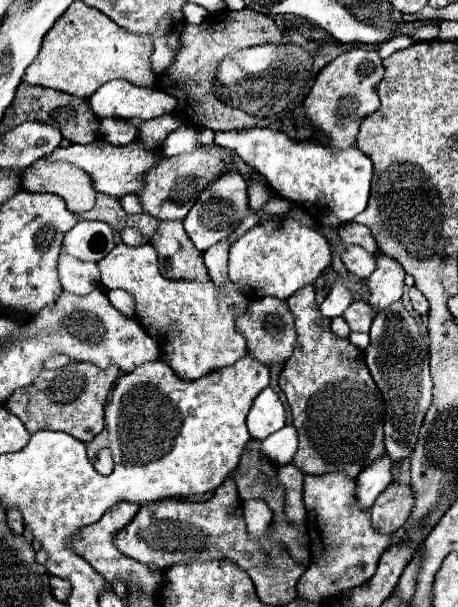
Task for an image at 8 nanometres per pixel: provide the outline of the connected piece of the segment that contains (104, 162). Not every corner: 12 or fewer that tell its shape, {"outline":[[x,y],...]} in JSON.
{"outline":[[103,138],[57,148],[49,158],[91,176],[97,192],[119,200],[143,190],[165,156],[139,140]]}

